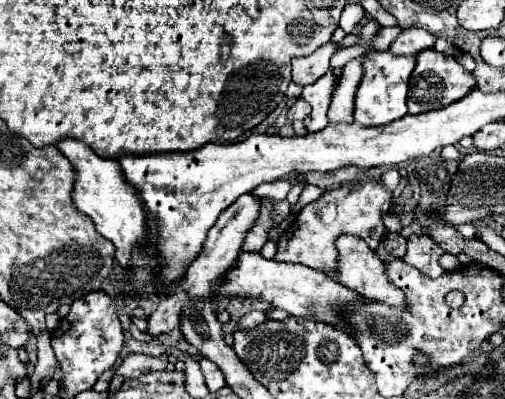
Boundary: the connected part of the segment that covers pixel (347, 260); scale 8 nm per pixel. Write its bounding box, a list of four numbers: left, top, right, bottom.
[337,236,407,308]

